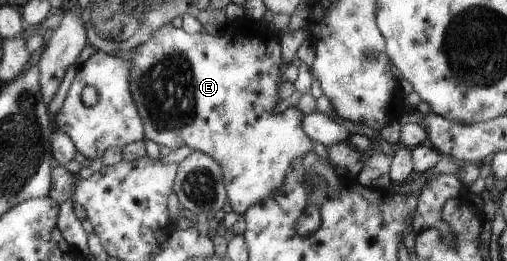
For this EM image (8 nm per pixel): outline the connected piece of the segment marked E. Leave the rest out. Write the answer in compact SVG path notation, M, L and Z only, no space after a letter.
M241 18L232 23L227 23L220 34L213 36L205 32L201 34L186 34L180 27L172 27L170 24L165 25L159 28L145 43L135 47L135 54L133 54L133 58L129 62L131 70L130 90L131 94L134 95L135 106L138 107L139 115L142 116L143 140L151 140L151 142L159 146L167 146L167 148L171 149L187 146L193 151L199 151L211 156L221 168L226 200L229 202L232 212L239 214L239 216L243 215L257 202L261 202L263 198L271 196L271 192L275 194L275 190L279 186L283 186L283 178L291 170L291 164L295 162L295 158L299 158L303 154L307 156L307 152L313 151L313 140L307 136L302 128L302 118L305 116L303 110L299 110L295 105L275 114L275 106L279 106L279 102L283 99L279 97L279 86L283 86L283 82L287 82L283 81L283 73L287 68L287 64L283 62L282 44L279 43L279 37L273 36L272 33L264 30L262 26L257 26L251 21Z

